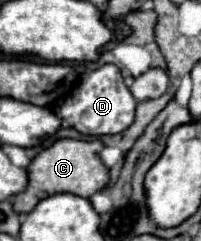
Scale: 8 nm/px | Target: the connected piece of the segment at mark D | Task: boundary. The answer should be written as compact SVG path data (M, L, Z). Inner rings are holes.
M102 65L94 71L82 73L74 91L68 97L64 97L54 111L58 117L66 119L76 131L84 135L102 137L128 129L134 121L134 109L136 109L136 99L124 85L120 69L116 65Z

